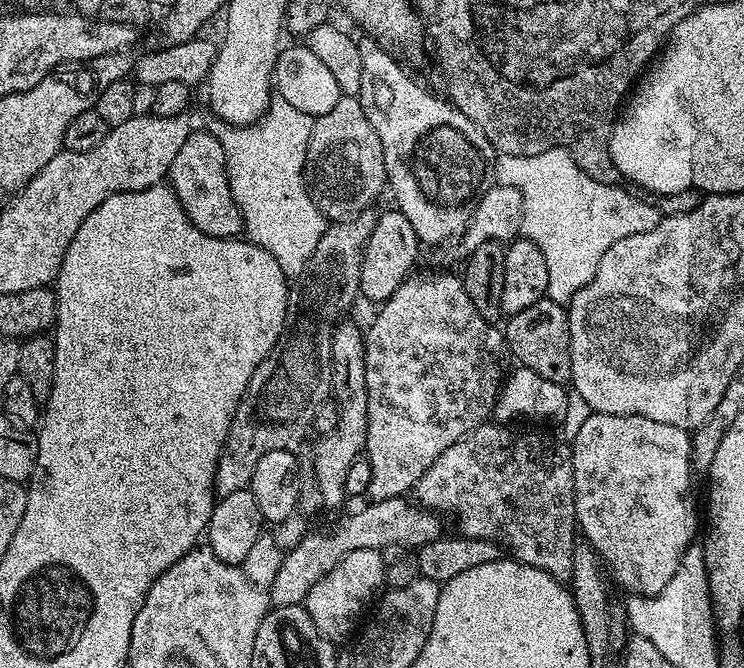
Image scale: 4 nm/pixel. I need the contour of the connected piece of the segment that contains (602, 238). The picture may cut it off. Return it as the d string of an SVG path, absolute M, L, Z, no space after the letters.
M551 148L533 156L499 153L496 157L497 185L516 187L524 199L520 231L546 257L550 274L547 299L567 305L578 290L594 278L602 254L630 234L654 230L662 219L647 199L631 196L624 186L594 182L564 148Z

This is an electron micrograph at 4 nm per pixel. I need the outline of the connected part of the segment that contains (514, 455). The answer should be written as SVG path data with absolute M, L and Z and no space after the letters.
M485 422L483 424L479 424L475 430L472 431L469 436L464 436L457 444L454 446L450 446L450 450L446 450L438 459L434 462L434 466L430 466L430 470L426 470L426 474L422 474L422 478L417 482L416 487L414 489L414 500L415 503L419 504L422 508L427 508L429 510L435 510L437 513L445 514L444 512L449 512L450 515L456 519L456 528L455 531L459 533L459 535L467 536L470 539L484 539L495 541L496 544L500 546L501 549L506 550L507 555L511 557L513 560L517 560L518 562L522 562L526 566L534 566L538 570L546 570L550 575L554 578L560 578L560 576L567 577L569 573L572 571L572 550L577 545L578 542L578 525L576 522L576 511L574 510L574 474L572 473L572 449L569 447L567 443L563 439L555 438L552 436L547 436L547 431L544 430L524 430L528 432L519 432L519 427L509 426L504 422Z

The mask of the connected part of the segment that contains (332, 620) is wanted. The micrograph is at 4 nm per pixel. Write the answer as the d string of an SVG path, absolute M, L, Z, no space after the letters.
M354 550L354 554L346 554L346 558L342 558L342 562L334 566L334 570L330 570L330 574L323 576L312 587L306 607L310 618L314 618L314 626L318 626L322 635L333 642L340 642L343 636L351 637L357 631L358 621L385 587L384 570L385 566L379 551Z

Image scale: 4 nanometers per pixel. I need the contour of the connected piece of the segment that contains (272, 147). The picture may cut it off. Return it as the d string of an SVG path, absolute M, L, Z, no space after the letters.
M273 98L268 103L263 118L255 124L237 126L220 122L217 123L217 128L214 128L214 135L226 153L230 190L244 219L243 235L251 243L269 252L274 262L282 266L284 275L289 278L301 276L308 269L310 258L314 250L318 250L318 242L322 242L322 234L326 227L326 217L320 211L319 203L314 199L309 185L308 188L304 185L312 122L313 117L302 114L302 110L290 106L290 102Z

